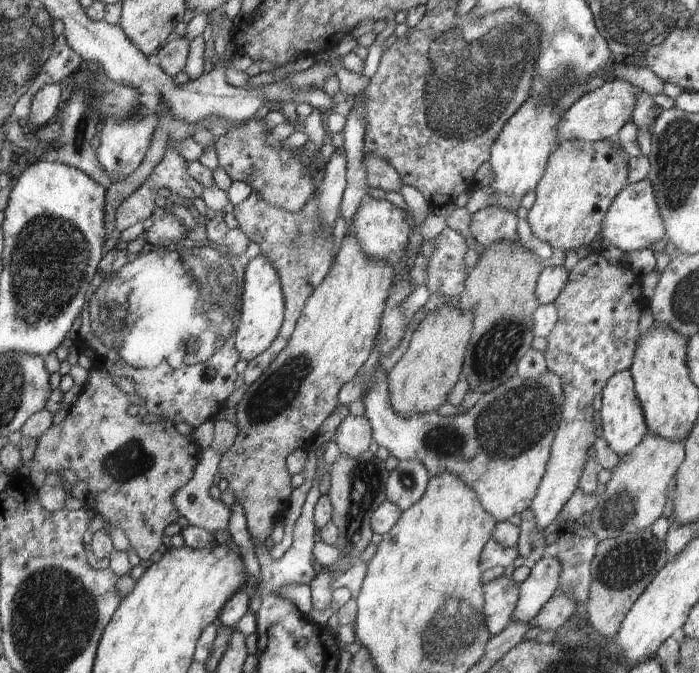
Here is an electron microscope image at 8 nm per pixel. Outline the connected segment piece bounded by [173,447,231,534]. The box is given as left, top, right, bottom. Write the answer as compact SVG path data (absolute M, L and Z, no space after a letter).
M211 447L202 451L190 482L177 490L173 496L176 510L188 520L190 525L205 528L212 534L216 530L226 530L231 517L231 509L222 503L220 499L211 498L209 494L212 484L218 482L220 459L221 455Z

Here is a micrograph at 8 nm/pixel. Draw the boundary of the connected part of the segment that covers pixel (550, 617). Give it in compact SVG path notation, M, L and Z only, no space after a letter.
M558 589L537 614L541 630L562 630L564 622L572 618L577 606L575 600Z

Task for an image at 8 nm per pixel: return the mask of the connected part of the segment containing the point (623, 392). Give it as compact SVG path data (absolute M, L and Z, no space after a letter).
M629 369L620 371L611 376L603 390L602 408L599 413L602 423L602 434L611 450L620 457L632 452L637 444L649 432L642 407L636 396L635 384Z

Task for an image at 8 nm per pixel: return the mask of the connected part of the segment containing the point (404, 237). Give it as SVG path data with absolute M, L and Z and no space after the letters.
M367 197L360 205L353 216L352 226L350 227L353 228L364 252L371 259L382 259L390 263L394 269L397 268L397 262L401 254L406 251L412 231L405 219L405 213L406 211L404 212L404 210L386 200L379 201Z

